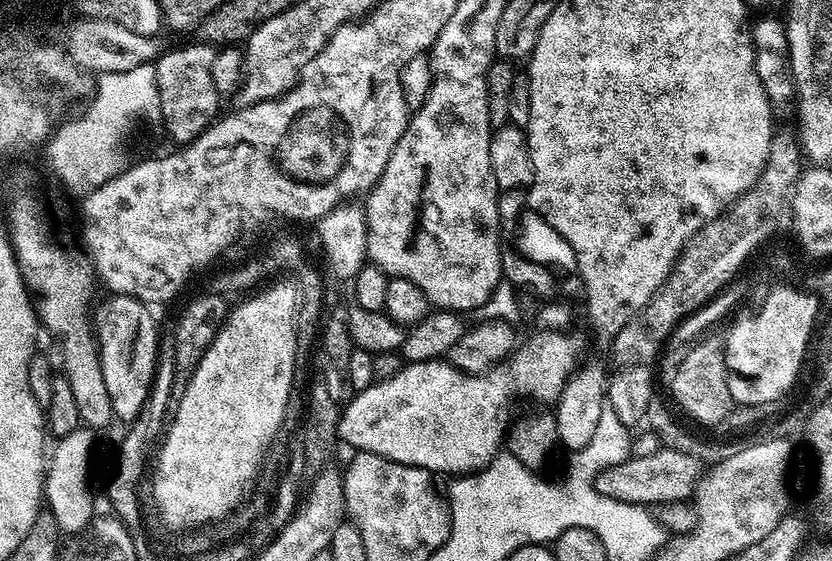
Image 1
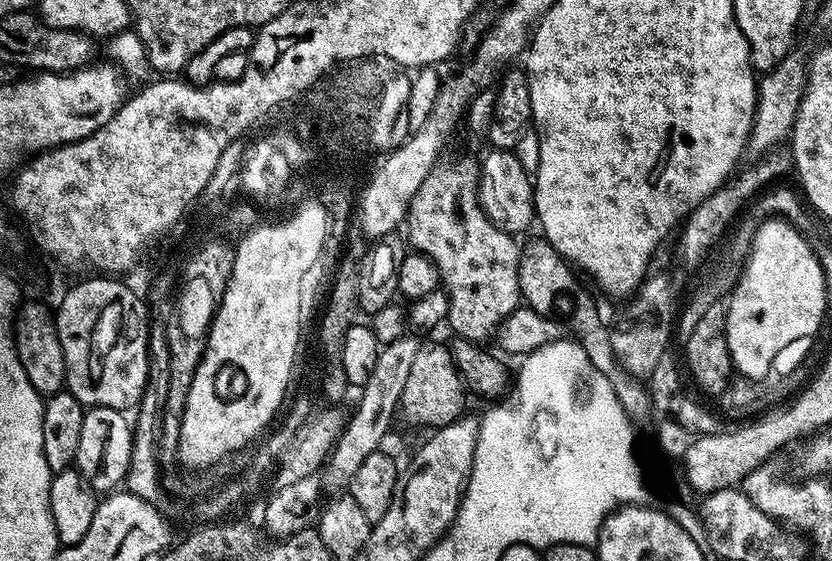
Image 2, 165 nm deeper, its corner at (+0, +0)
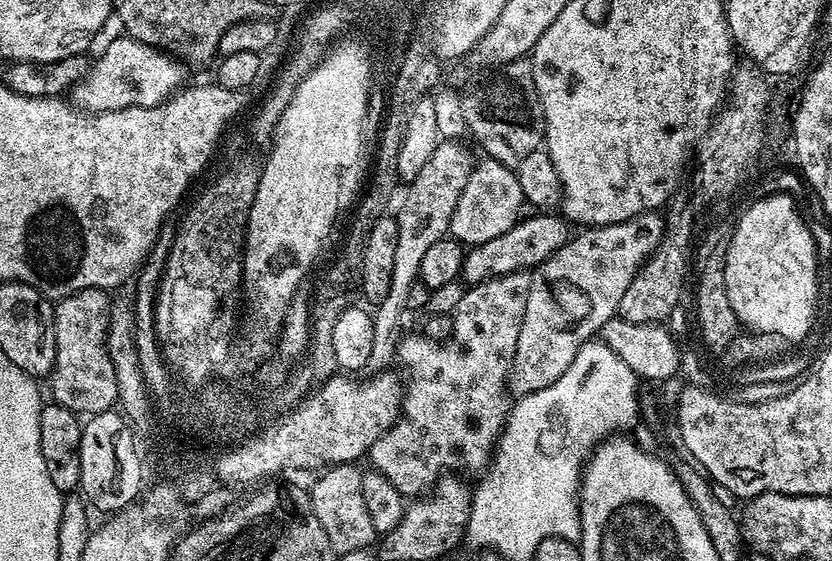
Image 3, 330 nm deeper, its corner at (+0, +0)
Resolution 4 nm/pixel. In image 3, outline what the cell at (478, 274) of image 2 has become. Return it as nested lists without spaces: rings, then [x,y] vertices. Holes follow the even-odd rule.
[[[523,271],[471,285],[451,314],[456,348],[448,348],[445,352],[399,353],[399,363],[408,367],[409,376],[408,385],[405,383],[402,388],[402,407],[393,427],[374,442],[370,458],[371,467],[382,473],[392,490],[401,497],[416,498],[427,493],[441,476],[456,467],[480,474],[492,463],[492,453],[510,411],[510,400],[506,395],[508,371],[518,346],[518,330],[522,330],[531,281],[531,275]]]

